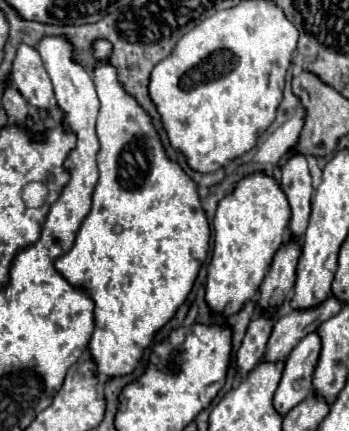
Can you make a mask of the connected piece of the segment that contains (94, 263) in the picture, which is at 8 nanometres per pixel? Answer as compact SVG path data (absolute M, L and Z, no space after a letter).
M100 63L94 69L94 83L100 99L100 113L96 121L96 133L100 139L100 177L92 193L92 209L76 235L74 247L56 259L56 271L70 285L86 291L86 295L94 301L96 329L88 341L88 353L96 365L96 373L112 379L130 375L138 367L144 349L152 343L154 335L186 301L194 279L198 277L200 265L206 261L210 227L200 205L196 183L178 163L166 157L148 113L124 91L116 69L108 63Z

